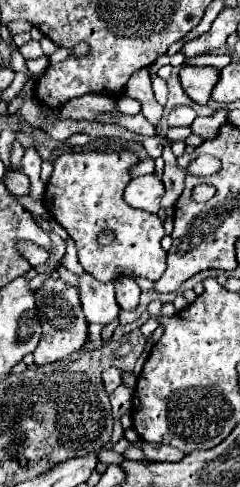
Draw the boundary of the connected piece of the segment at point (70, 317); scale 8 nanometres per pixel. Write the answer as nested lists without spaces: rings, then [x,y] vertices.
[[[48,278],[38,290],[36,290],[36,308],[42,324],[42,338],[38,348],[34,350],[34,362],[38,366],[50,364],[56,360],[66,358],[68,354],[80,350],[88,340],[88,322],[80,310],[80,298],[78,290],[62,280]]]

